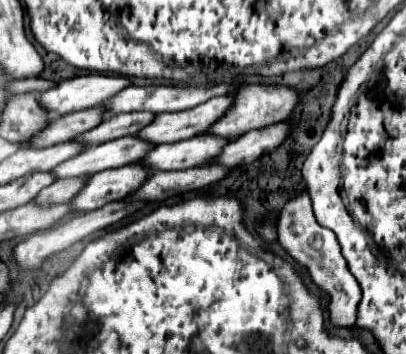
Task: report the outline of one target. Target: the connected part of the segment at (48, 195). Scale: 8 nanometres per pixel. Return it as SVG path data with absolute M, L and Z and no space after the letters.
M74 176L72 180L58 180L52 186L48 186L44 192L40 192L40 196L34 202L38 204L68 202L72 200L72 196L76 196L76 192L80 192L80 188L84 188L84 180L88 180L88 176Z

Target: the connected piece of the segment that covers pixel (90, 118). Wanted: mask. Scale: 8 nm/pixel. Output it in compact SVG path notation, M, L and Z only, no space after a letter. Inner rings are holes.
M96 106L96 108L64 114L64 116L56 118L56 120L52 120L48 124L48 128L44 128L32 140L30 146L32 148L46 148L48 144L60 144L60 142L72 140L72 138L96 128L102 122L104 122L104 106Z

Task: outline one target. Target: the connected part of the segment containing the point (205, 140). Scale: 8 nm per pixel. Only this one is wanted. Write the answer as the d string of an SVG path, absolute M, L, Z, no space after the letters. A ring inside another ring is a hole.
M196 136L190 140L160 144L156 146L142 162L154 170L184 170L204 164L204 160L212 160L224 144L230 140L216 140L216 136Z

